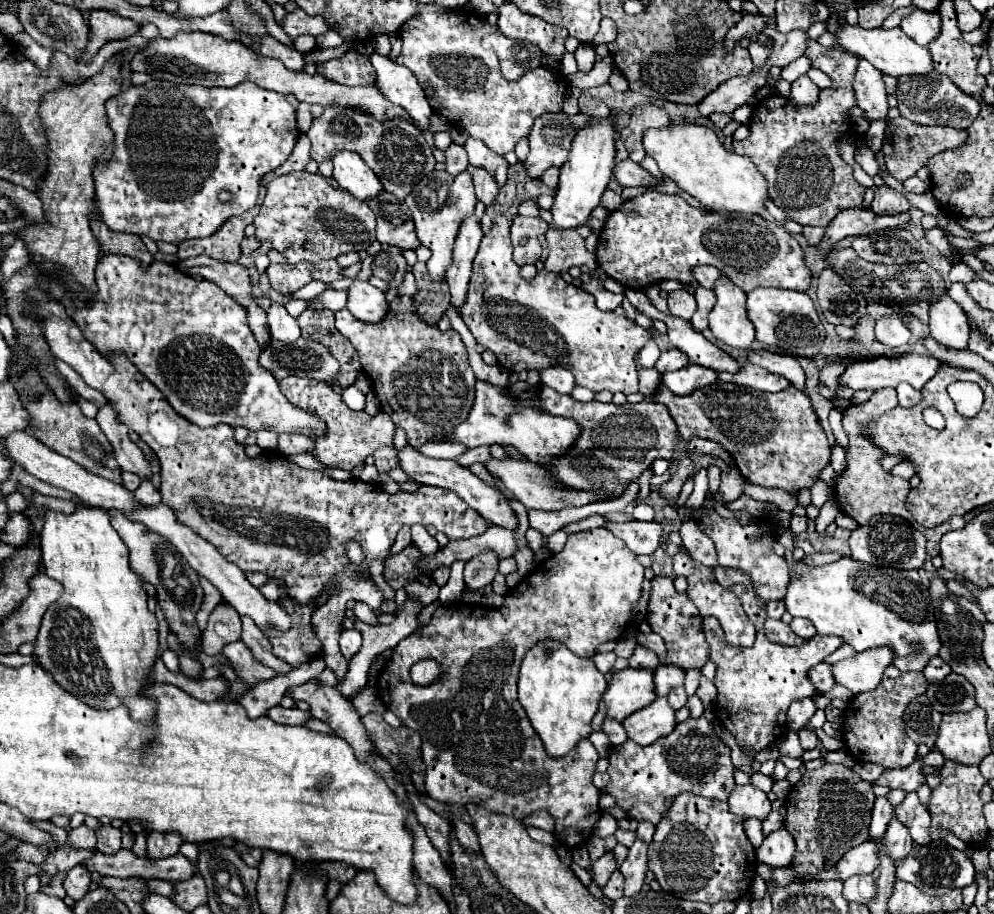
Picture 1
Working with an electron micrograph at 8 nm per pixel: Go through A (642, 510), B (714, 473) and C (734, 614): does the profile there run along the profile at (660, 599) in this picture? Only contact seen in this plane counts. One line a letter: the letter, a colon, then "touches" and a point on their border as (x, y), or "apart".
A: apart
B: apart
C: touches (694, 604)

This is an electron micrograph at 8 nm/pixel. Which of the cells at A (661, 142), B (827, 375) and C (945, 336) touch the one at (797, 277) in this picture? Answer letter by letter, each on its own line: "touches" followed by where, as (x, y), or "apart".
A: touches (735, 212)
B: apart
C: apart

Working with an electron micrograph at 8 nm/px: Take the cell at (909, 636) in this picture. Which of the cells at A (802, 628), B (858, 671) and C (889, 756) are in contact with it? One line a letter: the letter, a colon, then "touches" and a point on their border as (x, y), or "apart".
A: touches (809, 621)
B: touches (880, 646)
C: touches (905, 671)

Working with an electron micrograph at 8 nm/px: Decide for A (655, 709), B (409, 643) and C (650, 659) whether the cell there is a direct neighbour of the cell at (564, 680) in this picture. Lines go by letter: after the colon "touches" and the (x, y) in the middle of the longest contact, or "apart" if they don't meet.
A: apart
B: touches (523, 707)
C: apart

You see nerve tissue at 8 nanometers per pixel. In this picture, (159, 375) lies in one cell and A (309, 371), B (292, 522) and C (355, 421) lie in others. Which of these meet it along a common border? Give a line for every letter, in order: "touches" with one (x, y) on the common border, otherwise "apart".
A: touches (265, 368)
B: touches (138, 372)
C: touches (304, 409)

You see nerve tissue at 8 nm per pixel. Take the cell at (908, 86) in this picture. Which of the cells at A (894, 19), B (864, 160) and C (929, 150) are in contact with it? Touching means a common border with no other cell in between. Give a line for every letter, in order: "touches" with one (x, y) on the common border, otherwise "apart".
A: apart
B: apart
C: touches (931, 125)

